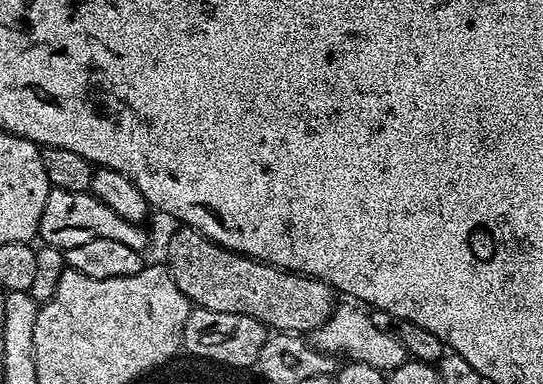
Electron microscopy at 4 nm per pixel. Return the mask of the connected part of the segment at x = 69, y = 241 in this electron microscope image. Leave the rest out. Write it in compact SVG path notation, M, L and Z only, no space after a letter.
M50 188L47 203L43 203L43 219L39 219L37 232L44 244L62 251L80 247L91 239L116 239L119 243L127 243L127 247L141 251L149 241L145 227L144 224L115 215L115 211L107 207L107 203L99 203L99 199L95 199L90 192L80 193Z

